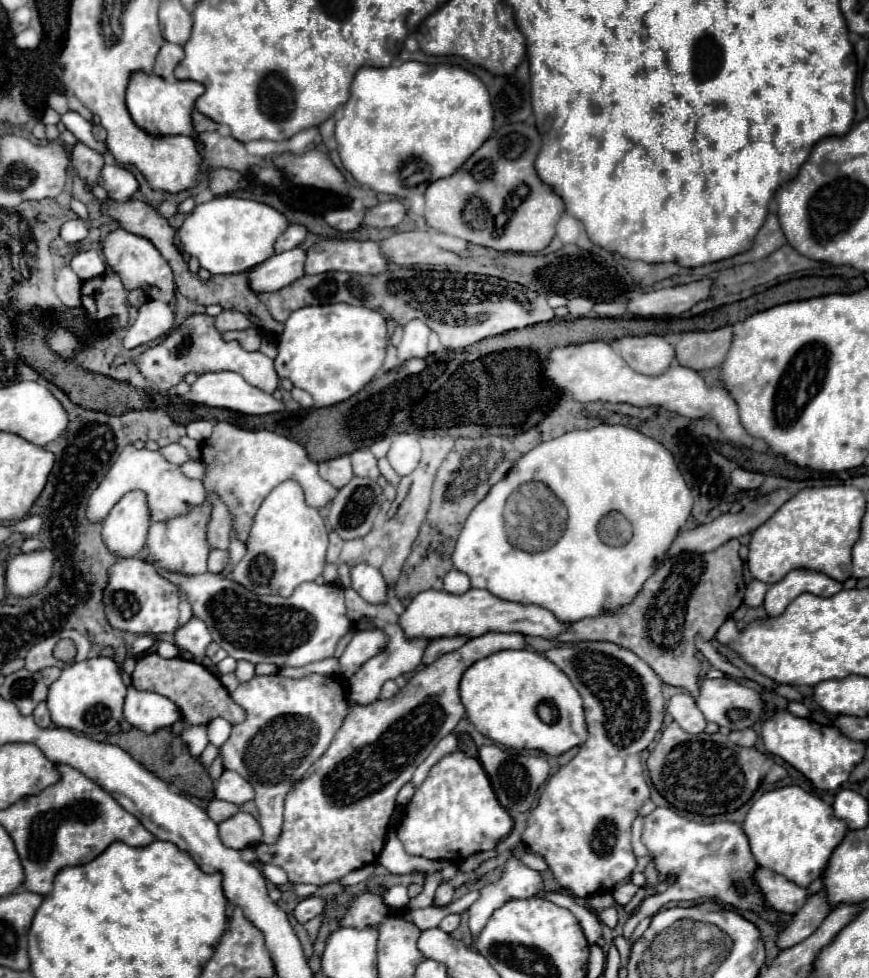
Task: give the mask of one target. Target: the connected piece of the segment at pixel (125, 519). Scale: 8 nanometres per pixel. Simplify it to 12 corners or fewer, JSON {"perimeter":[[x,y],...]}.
{"perimeter":[[142,491],[126,493],[102,525],[120,557],[144,549],[150,507]]}

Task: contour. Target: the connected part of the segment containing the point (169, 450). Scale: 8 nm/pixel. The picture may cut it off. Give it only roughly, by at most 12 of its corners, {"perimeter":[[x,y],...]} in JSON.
{"perimeter":[[178,443],[162,447],[166,461],[182,465],[188,453]]}

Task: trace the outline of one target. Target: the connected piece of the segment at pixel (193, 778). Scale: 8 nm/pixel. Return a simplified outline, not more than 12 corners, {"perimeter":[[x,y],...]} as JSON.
{"perimeter":[[162,729],[110,735],[152,775],[188,797],[212,799],[208,771]]}

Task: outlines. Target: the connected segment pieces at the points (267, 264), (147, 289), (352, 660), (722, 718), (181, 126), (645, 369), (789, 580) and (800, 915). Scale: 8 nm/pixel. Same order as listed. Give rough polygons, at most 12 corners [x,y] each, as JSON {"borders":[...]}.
{"borders":[[[290,249],[248,271],[250,289],[278,291],[304,275],[306,253]],[[116,229],[102,241],[128,291],[174,299],[172,269],[148,239]],[[356,631],[340,657],[340,675],[352,677],[378,655],[388,637]],[[700,679],[706,721],[746,729],[764,717],[760,693],[734,679]],[[134,73],[132,121],[150,135],[196,135],[196,81]],[[622,337],[618,355],[642,375],[662,375],[674,361],[666,337]],[[796,569],[770,585],[768,617],[778,617],[802,593],[832,597],[842,583]],[[822,893],[812,895],[778,933],[788,949],[810,937],[832,911]]]}

